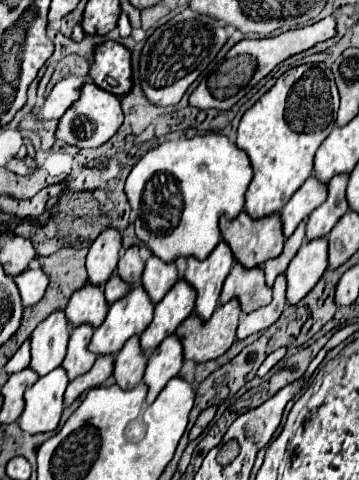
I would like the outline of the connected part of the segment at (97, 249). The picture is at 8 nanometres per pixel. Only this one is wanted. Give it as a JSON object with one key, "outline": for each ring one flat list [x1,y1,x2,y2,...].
{"outline":[[107,228,89,248,87,254,87,274,89,284,103,286,115,272,121,252,121,234,113,228]]}

